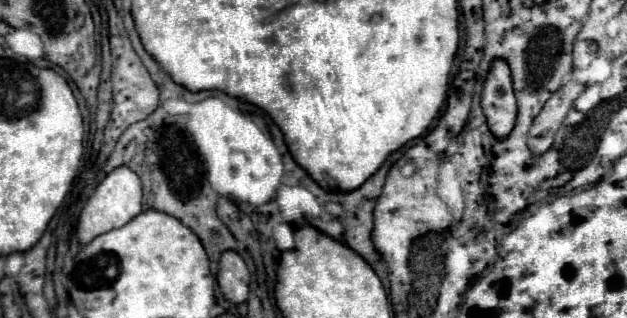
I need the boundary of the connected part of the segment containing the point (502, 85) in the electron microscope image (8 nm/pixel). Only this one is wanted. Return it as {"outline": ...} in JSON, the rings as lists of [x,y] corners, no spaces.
{"outline":[[[494,62],[490,68],[482,90],[482,110],[490,132],[498,140],[512,132],[516,124],[516,100],[506,62]]]}

